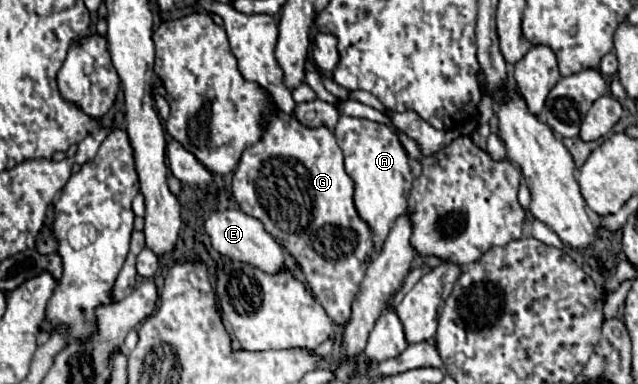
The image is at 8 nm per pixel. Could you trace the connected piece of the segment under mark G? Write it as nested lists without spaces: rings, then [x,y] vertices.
[[[283,111],[265,125],[265,135],[259,143],[243,151],[237,165],[237,177],[233,175],[233,197],[241,211],[259,219],[265,231],[293,255],[315,299],[323,305],[335,325],[345,325],[351,319],[351,303],[367,269],[365,261],[373,253],[371,227],[359,217],[353,195],[354,183],[343,167],[343,151],[339,149],[333,131],[327,127],[305,127]]]

